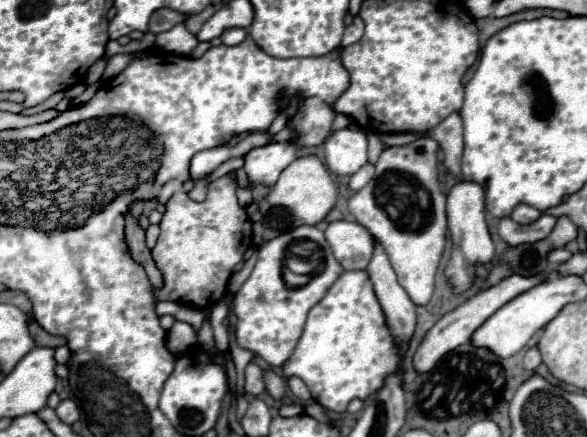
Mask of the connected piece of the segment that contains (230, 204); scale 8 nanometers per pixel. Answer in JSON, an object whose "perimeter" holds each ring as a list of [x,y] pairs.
{"perimeter":[[[223,177],[223,193],[207,193],[203,203],[195,203],[187,193],[175,193],[161,219],[161,235],[153,249],[153,259],[163,271],[165,285],[157,291],[159,301],[181,301],[195,305],[197,309],[207,309],[215,305],[227,293],[227,281],[233,273],[233,267],[243,259],[243,253],[251,247],[251,211],[239,207],[235,195],[237,183],[231,177]]]}

